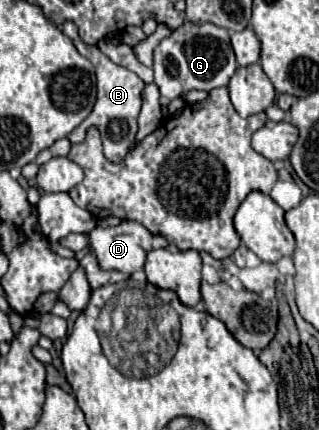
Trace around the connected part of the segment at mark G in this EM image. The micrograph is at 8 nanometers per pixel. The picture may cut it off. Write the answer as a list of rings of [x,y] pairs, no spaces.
[[[185,22],[181,28],[173,30],[169,38],[163,38],[153,50],[153,72],[155,84],[161,90],[161,96],[175,100],[187,90],[213,90],[227,86],[233,72],[237,70],[235,54],[229,42],[229,32],[211,22],[193,24]]]

